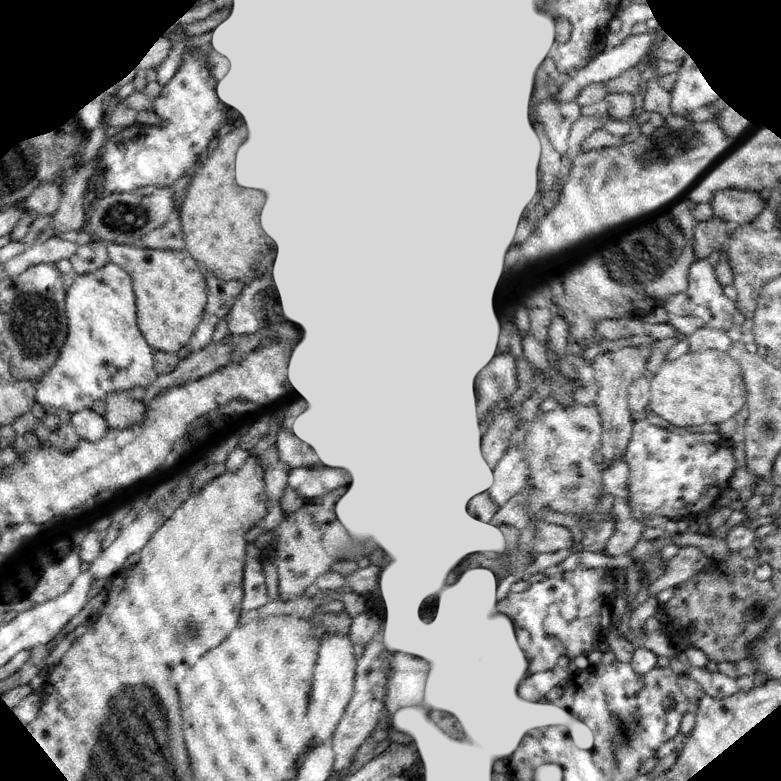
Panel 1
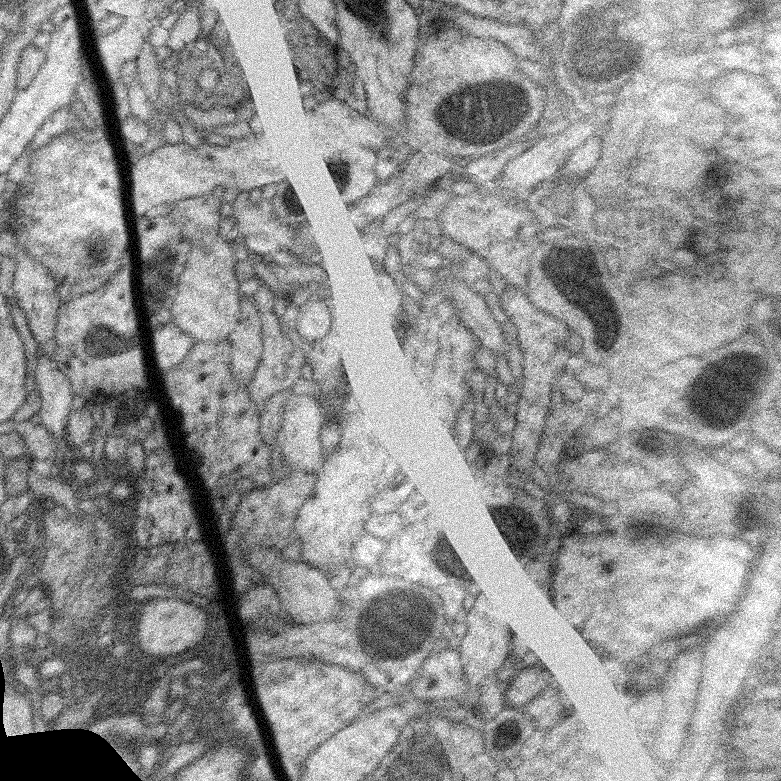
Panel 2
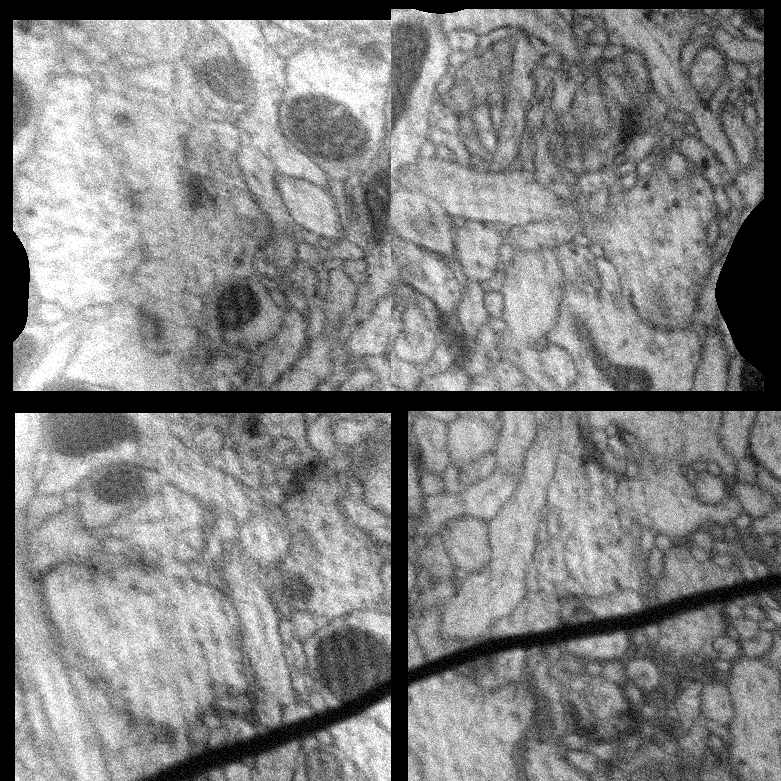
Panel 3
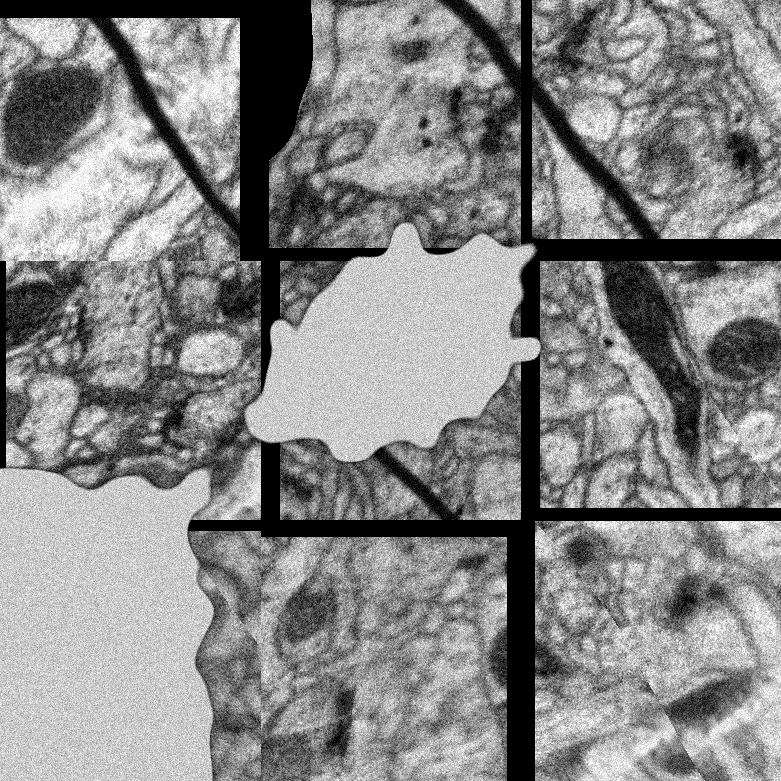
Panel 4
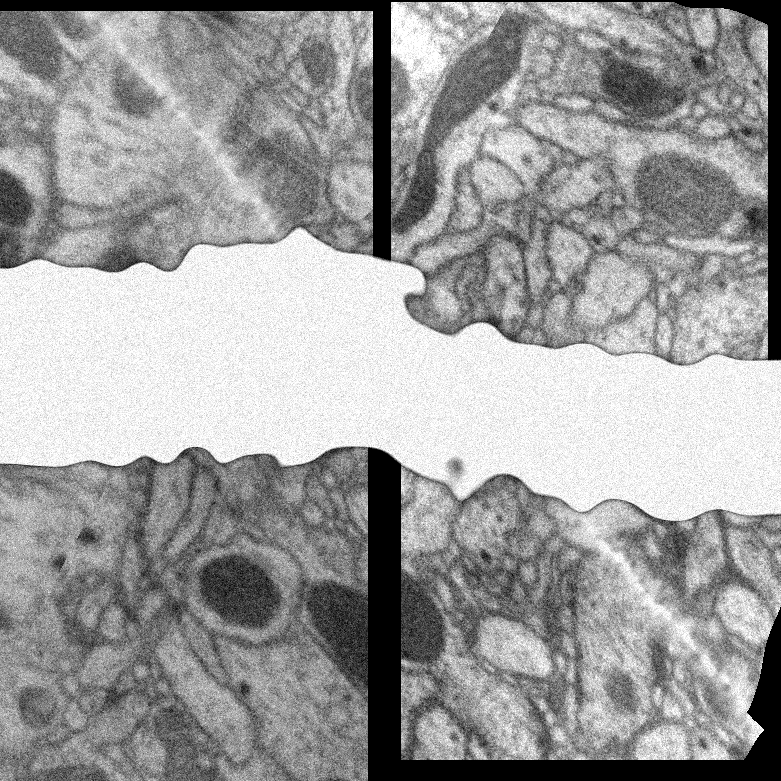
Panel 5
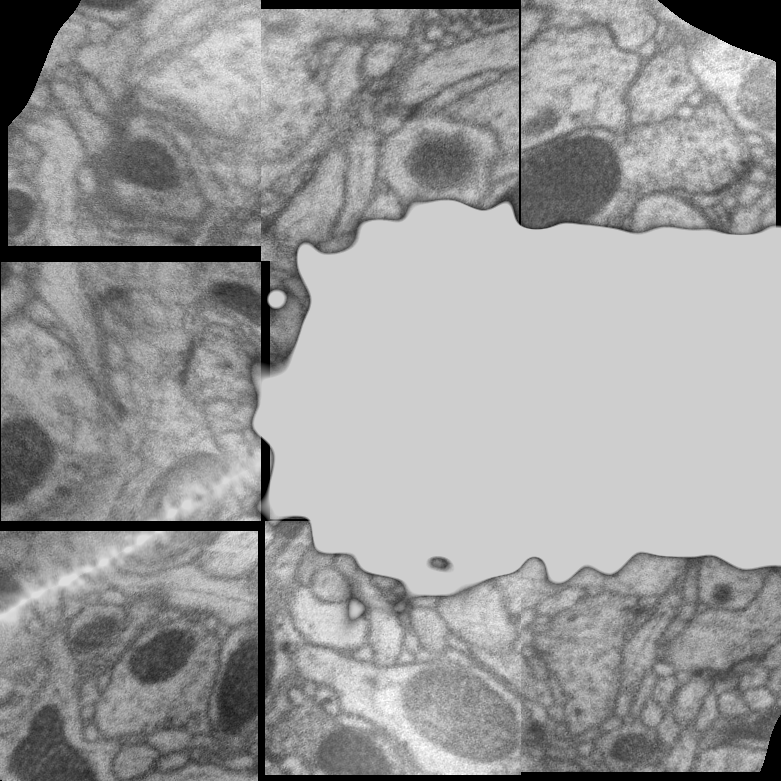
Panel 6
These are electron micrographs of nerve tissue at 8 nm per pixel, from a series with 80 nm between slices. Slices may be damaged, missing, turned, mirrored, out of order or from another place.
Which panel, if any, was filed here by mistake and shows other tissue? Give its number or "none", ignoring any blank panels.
1

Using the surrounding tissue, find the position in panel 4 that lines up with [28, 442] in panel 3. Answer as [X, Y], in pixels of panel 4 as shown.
[771, 737]

